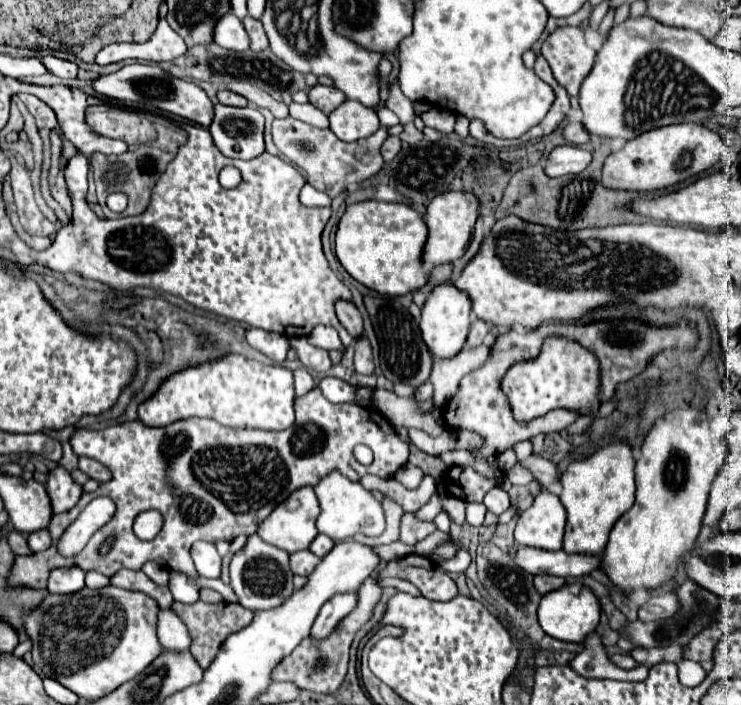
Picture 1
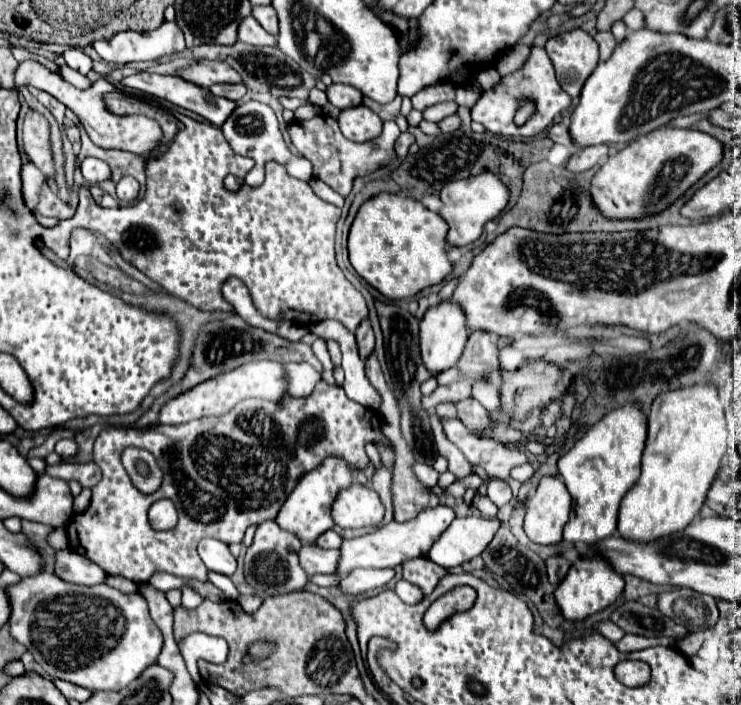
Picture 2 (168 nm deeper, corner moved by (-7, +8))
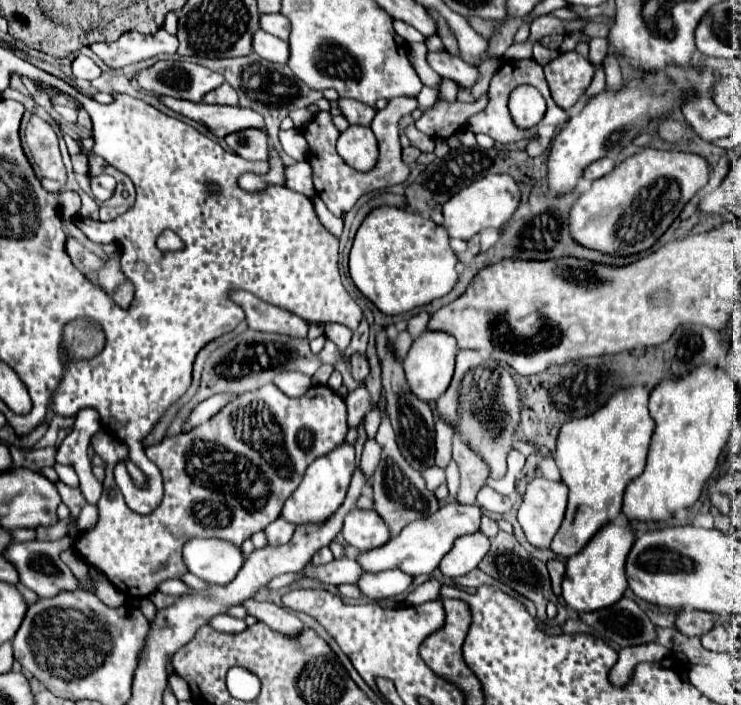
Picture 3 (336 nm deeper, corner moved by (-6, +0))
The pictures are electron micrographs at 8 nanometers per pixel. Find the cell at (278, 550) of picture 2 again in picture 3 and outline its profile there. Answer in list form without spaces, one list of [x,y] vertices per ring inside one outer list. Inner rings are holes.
[[[277,519],[275,523],[271,523],[267,529],[265,529],[265,535],[267,535],[267,545],[271,547],[277,547],[277,545],[285,545],[291,541],[293,537],[293,531],[295,531],[295,525],[287,523],[285,519]]]

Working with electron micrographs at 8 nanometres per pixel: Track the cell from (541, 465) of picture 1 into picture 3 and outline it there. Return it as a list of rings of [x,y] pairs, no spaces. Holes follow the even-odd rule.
[[[459,433],[453,435],[453,459],[457,461],[461,471],[461,487],[457,501],[463,505],[475,503],[477,491],[483,487],[485,479],[489,477],[489,465]]]

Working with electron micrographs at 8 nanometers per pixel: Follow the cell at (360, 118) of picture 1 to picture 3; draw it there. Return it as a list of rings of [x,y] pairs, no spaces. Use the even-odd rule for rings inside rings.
[[[349,125],[337,139],[337,153],[355,169],[369,171],[377,157],[377,139],[371,127]]]

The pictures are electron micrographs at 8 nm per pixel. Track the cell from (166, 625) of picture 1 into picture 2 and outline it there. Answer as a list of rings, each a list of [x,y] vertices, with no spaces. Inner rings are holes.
[[[204,633],[188,635],[186,639],[180,641],[178,647],[186,661],[188,673],[192,675],[192,679],[196,683],[200,683],[200,675],[198,675],[198,667],[196,667],[198,659],[206,659],[210,663],[224,663],[224,659],[228,655],[228,643],[224,639],[204,635]]]

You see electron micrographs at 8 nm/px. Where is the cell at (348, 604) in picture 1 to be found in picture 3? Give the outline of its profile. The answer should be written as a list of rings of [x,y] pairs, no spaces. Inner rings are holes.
[[[381,571],[381,573],[363,573],[359,577],[359,591],[363,593],[365,599],[379,601],[385,597],[399,595],[407,591],[411,585],[411,575],[405,575],[403,571]]]

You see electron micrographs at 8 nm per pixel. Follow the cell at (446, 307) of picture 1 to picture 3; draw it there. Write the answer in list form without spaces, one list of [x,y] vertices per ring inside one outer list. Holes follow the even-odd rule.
[[[425,331],[421,337],[417,337],[403,361],[403,367],[407,371],[407,381],[411,383],[411,391],[419,395],[423,401],[437,399],[451,383],[453,369],[455,369],[455,355],[457,355],[457,341],[445,333],[445,331]]]

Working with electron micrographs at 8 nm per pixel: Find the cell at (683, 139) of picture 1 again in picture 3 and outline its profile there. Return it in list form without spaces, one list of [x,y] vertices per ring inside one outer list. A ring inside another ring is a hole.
[[[643,147],[611,173],[593,181],[575,201],[569,231],[577,243],[591,249],[617,255],[645,251],[667,231],[687,201],[709,181],[709,175],[709,163],[697,153]]]

